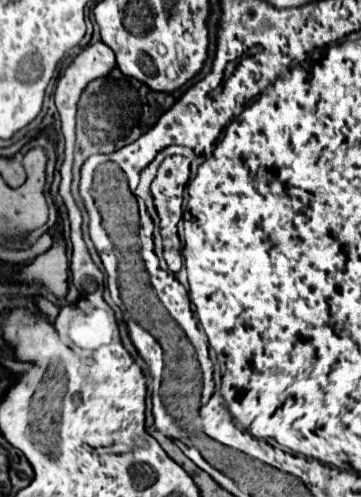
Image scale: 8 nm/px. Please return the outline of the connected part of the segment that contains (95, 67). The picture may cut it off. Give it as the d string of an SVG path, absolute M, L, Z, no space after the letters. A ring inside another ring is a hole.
M100 41L100 43L94 43L94 45L86 47L86 49L82 49L72 59L72 63L68 65L68 69L64 71L64 75L60 77L60 81L56 85L54 101L56 101L56 107L58 107L60 119L62 119L62 133L64 133L64 139L66 139L66 159L64 159L64 165L60 169L60 173L62 173L62 185L60 185L60 189L64 189L64 193L70 193L70 183L72 183L72 161L74 161L74 141L76 141L74 125L76 125L76 109L78 109L80 95L84 93L84 89L88 87L88 83L106 77L114 67L116 67L116 61L114 61L112 49Z

